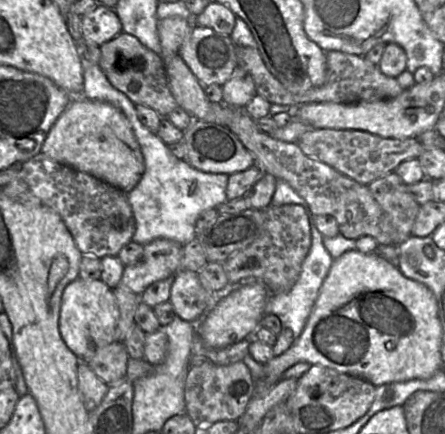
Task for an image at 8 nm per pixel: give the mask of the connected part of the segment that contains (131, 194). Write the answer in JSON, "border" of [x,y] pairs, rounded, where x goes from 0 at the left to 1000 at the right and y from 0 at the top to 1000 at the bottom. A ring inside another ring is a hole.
{"border":[[[184,134],[184,150],[187,221],[202,230],[249,237],[267,249],[290,276],[324,362],[326,394],[310,424],[285,442],[306,509],[297,555],[328,565],[348,551],[371,548],[407,565],[422,562],[443,541],[440,507],[452,488],[488,479],[512,461],[508,433],[515,403],[449,394],[416,366],[391,359],[378,334],[315,281],[303,240],[247,191],[222,147],[196,143]]]}

